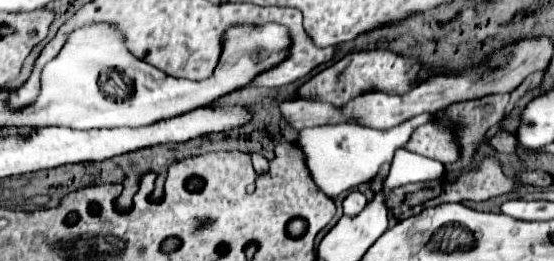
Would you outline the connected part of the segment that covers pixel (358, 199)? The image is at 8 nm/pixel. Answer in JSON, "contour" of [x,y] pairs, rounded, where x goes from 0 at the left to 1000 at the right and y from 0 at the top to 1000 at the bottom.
{"contour":[[[634,736],[619,774],[619,820],[644,828],[659,789],[662,789],[662,759],[652,736]]]}

